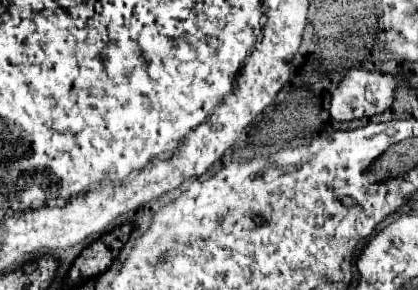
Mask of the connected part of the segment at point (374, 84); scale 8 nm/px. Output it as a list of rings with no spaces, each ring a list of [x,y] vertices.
[[[350,70],[332,92],[330,116],[338,122],[382,114],[394,100],[396,80],[384,72]]]

